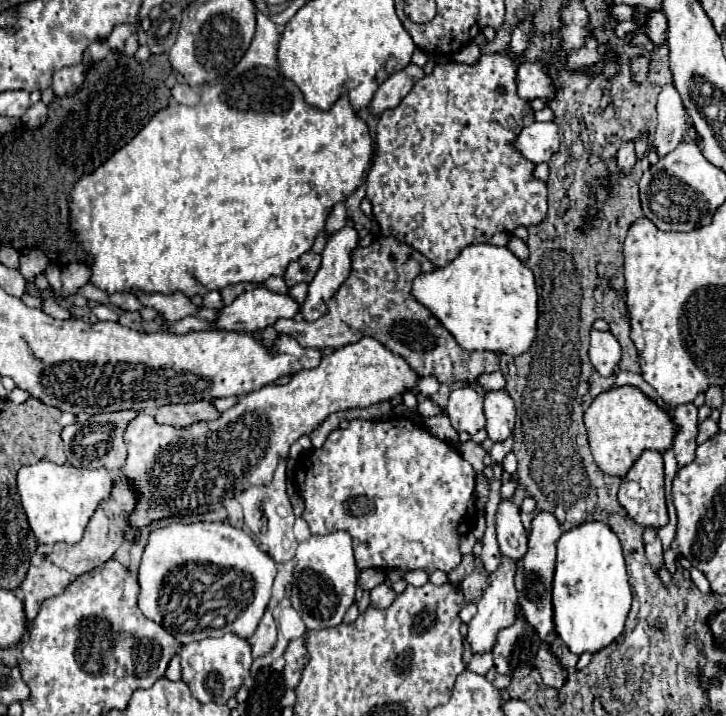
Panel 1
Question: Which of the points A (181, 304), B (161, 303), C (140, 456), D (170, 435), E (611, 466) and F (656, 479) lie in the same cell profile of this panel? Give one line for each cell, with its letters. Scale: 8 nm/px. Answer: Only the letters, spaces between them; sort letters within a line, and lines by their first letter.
A B
C D
E
F

